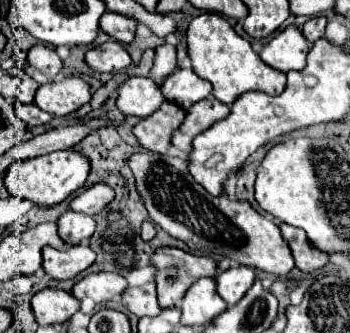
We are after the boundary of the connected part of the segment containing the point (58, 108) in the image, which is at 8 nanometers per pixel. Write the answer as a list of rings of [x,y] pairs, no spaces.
[[[65,77],[61,81],[41,85],[35,95],[35,105],[55,117],[63,117],[83,107],[89,99],[91,93],[87,81],[81,77]]]

